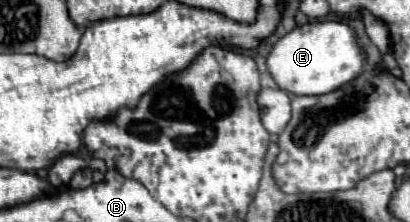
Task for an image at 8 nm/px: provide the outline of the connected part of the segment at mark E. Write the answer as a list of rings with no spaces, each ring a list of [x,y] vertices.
[[[339,20],[299,26],[277,40],[267,56],[267,70],[275,84],[295,96],[319,96],[351,82],[363,70],[363,52],[355,42],[351,26]]]

